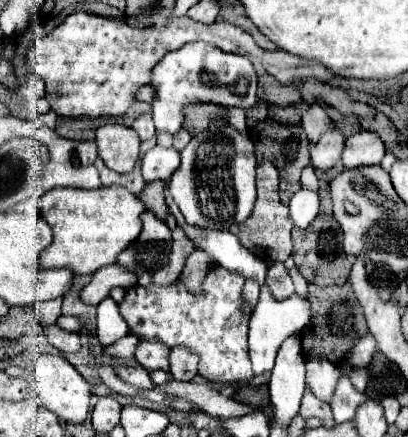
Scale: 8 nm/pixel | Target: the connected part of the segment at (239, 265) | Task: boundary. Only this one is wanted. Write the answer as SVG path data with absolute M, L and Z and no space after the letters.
M167 184L165 187L165 198L170 211L176 218L177 224L184 230L196 248L205 248L205 252L211 258L215 258L217 264L221 264L223 268L229 268L229 270L235 270L235 272L243 274L245 280L253 280L259 286L265 284L267 262L263 262L257 254L247 250L237 240L237 236L233 236L231 232L225 232L225 230L201 232L198 227L196 227L196 230L193 230L193 226L186 224L169 192Z

